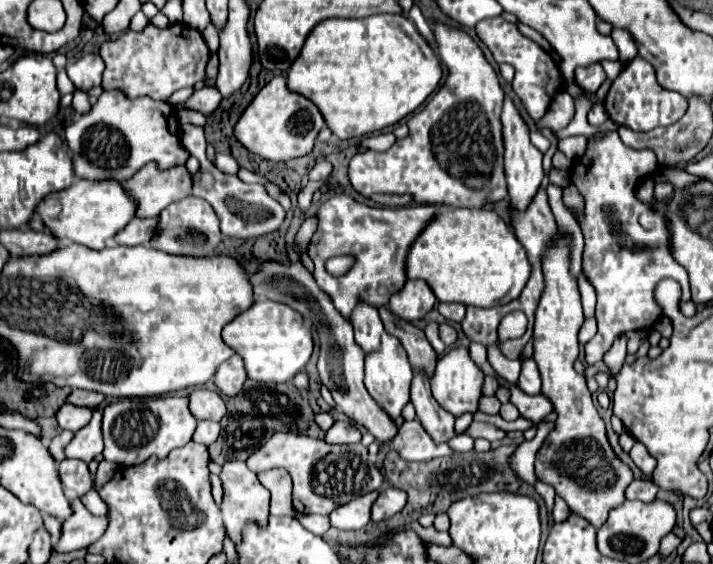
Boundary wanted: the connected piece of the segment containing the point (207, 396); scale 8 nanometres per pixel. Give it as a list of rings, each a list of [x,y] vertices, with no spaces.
[[[196,389],[190,395],[190,411],[198,421],[202,421],[202,419],[220,421],[226,415],[226,405],[218,393],[206,391],[206,389]]]

